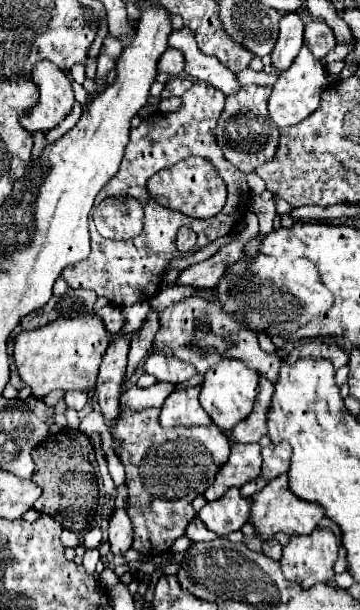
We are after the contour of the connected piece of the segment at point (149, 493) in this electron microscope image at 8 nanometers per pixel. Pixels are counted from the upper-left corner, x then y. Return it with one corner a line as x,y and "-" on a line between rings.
145,409
139,413
123,411
115,423
113,439
119,441
119,459
127,473
127,515
133,525
133,549
143,557
157,557
167,553
179,539
189,521
195,517
191,505
193,497
205,493
217,471
229,459
229,439
217,425
175,427
163,429
159,425
159,409

